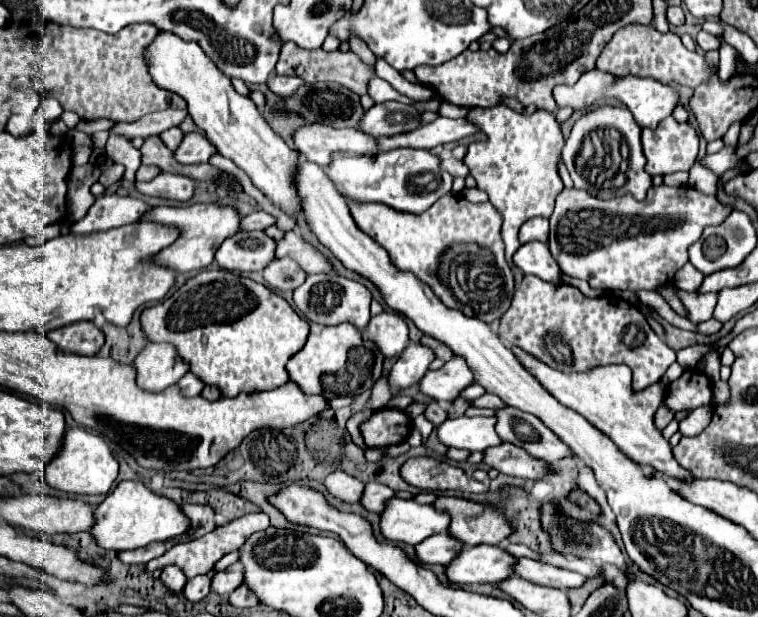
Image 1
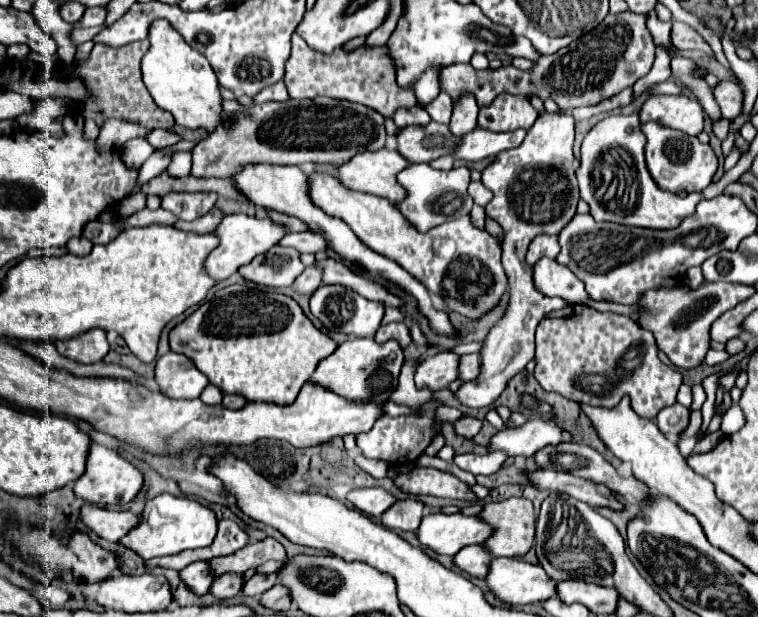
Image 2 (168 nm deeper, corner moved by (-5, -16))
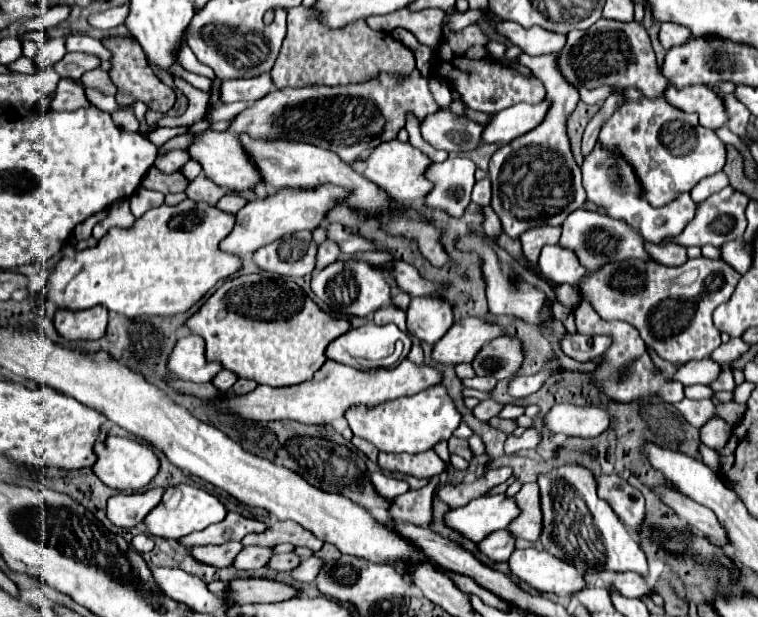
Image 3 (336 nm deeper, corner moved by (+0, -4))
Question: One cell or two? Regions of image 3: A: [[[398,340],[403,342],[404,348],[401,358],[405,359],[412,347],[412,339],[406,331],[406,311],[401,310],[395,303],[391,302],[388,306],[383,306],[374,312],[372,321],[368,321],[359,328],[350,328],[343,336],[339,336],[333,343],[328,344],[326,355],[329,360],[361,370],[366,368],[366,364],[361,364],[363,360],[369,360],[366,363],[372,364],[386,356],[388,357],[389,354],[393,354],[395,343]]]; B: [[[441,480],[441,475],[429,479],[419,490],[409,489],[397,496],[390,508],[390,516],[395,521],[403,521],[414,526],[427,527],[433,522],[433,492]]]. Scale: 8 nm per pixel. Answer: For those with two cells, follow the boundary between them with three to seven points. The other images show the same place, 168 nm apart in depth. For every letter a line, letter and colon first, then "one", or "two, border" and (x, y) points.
A: two, border (371, 321), (378, 325), (394, 323), (401, 330), (405, 331)
B: one

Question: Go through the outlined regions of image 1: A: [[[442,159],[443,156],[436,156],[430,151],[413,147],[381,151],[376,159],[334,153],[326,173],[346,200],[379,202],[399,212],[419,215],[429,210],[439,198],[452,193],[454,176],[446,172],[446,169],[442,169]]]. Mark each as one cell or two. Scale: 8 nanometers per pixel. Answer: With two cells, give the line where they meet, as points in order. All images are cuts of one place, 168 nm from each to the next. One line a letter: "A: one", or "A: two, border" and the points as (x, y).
A: one

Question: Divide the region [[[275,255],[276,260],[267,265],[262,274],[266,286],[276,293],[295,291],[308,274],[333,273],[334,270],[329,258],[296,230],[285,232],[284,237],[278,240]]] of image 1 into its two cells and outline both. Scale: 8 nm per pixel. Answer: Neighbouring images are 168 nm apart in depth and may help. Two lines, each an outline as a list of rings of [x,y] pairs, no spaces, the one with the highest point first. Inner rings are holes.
[[[287,231],[282,239],[278,240],[276,258],[289,257],[296,260],[308,274],[333,273],[334,266],[327,256],[323,256],[311,242],[308,242],[297,231]]]
[[[289,257],[276,258],[262,270],[262,274],[267,282],[266,286],[276,293],[295,291],[307,276],[301,265]]]

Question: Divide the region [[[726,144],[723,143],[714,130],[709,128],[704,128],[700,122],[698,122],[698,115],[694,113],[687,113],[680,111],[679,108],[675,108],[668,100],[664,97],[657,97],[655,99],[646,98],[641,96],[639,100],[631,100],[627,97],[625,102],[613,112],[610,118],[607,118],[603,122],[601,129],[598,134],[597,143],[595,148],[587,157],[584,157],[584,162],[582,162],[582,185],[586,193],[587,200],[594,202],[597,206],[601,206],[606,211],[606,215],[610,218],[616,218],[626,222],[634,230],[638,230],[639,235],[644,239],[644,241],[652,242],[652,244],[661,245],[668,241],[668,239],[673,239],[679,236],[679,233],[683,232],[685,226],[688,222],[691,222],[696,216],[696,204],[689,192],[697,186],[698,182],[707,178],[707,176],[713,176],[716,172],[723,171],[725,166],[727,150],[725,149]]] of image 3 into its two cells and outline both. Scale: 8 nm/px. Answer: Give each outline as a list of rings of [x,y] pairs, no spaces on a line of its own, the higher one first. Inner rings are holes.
[[[641,96],[639,100],[631,100],[627,97],[611,117],[603,122],[597,143],[606,152],[625,160],[633,168],[639,180],[642,198],[653,207],[669,204],[681,193],[691,192],[703,178],[723,171],[727,156],[726,144],[717,137],[714,130],[704,128],[698,122],[698,115],[680,111],[664,97],[651,99]]]
[[[596,143],[595,148],[582,162],[582,185],[587,200],[601,206],[610,218],[626,222],[634,230],[638,230],[644,241],[661,245],[679,236],[688,222],[696,216],[696,204],[689,193],[681,193],[676,200],[663,207],[653,207],[642,198],[639,180],[635,171],[627,162],[618,156],[611,155]]]

